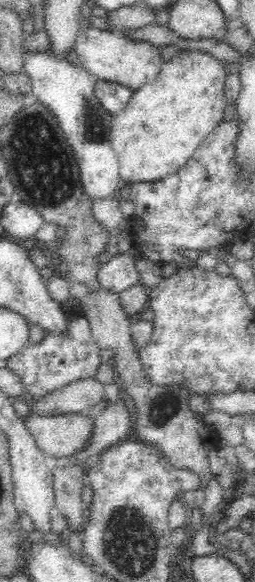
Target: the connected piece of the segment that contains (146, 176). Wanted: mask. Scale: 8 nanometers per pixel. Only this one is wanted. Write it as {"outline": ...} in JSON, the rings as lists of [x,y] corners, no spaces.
{"outline":[[[179,50],[164,62],[157,78],[133,91],[123,110],[113,115],[110,143],[118,158],[120,178],[148,183],[181,168],[201,140],[223,121],[225,63],[203,50]]]}

